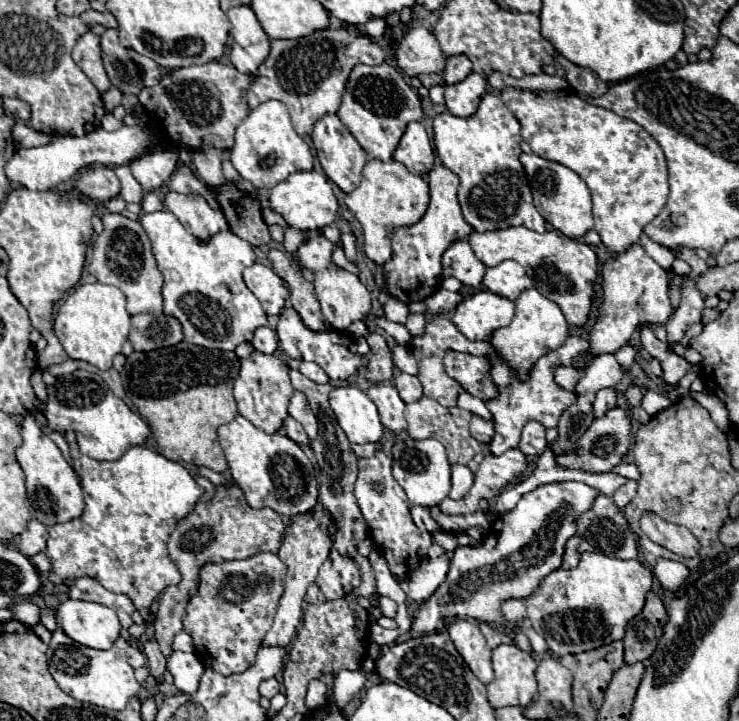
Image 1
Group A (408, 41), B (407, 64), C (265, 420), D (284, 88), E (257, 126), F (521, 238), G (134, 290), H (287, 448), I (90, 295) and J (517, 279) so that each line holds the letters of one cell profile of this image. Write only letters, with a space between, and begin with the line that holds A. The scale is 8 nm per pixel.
A B
C
D
E
F
G
H
I
J

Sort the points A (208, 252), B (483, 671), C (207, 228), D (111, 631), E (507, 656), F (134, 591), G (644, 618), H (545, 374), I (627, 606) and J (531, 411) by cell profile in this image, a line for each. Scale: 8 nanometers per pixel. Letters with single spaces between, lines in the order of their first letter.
A
B
C
D
E
F
G
H J
I

